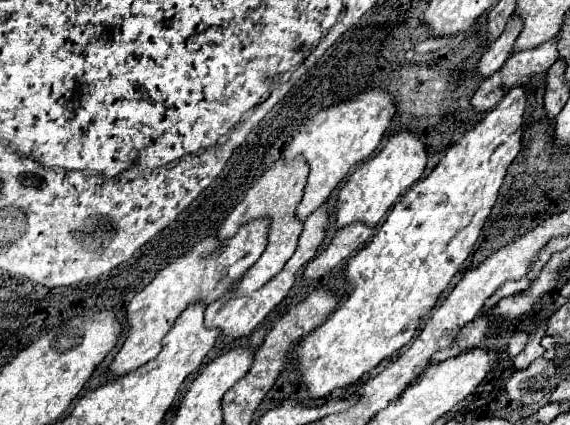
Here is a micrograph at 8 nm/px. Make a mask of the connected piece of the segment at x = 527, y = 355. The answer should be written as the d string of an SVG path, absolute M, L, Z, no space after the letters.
M539 328L537 332L533 332L533 334L531 334L531 340L529 340L529 344L525 346L525 350L523 350L515 360L513 360L515 370L525 370L525 368L535 360L535 358L543 356L545 348L539 344L541 336L545 336L545 330L543 330L543 328Z

